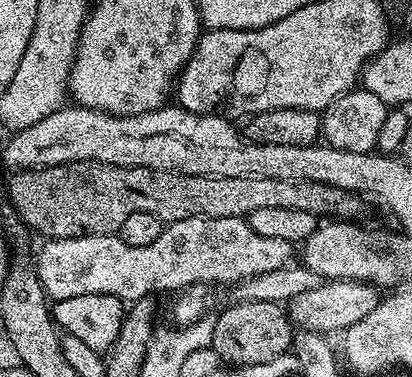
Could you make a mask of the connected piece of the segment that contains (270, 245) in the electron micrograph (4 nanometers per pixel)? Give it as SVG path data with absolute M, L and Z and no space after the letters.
M190 217L183 218L182 221L169 223L165 226L164 231L159 235L157 241L152 241L146 246L130 246L117 235L108 234L90 234L80 238L58 238L51 239L45 242L45 246L41 249L38 257L36 256L36 273L39 277L40 284L43 285L44 291L47 293L49 300L56 302L58 300L66 300L69 297L80 297L83 294L89 293L106 293L110 296L117 296L125 301L135 301L137 299L147 298L148 296L157 294L156 291L172 291L171 293L191 288L195 285L204 285L200 283L229 283L235 285L252 279L255 276L261 276L262 273L270 273L276 269L284 268L291 264L292 247L290 241L279 240L278 238L263 237L255 233L254 229L250 229L245 218L230 218L230 217Z

